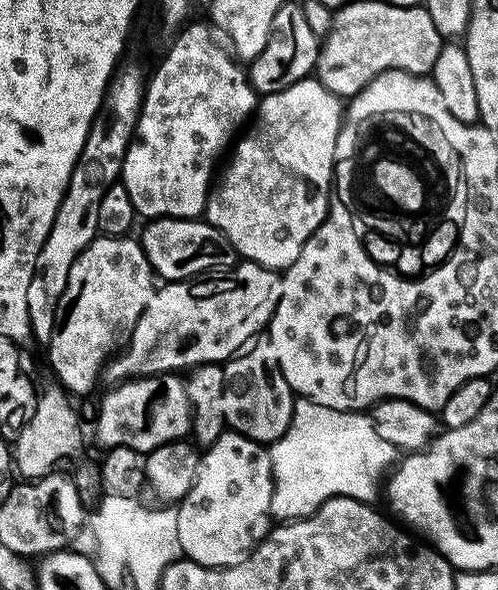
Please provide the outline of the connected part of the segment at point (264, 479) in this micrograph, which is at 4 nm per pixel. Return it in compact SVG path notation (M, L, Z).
M230 429L224 430L217 441L200 454L197 477L189 493L178 504L179 512L174 512L175 538L180 552L203 567L232 567L246 559L255 544L265 539L273 526L271 494L274 488L270 450L254 439L238 435Z

